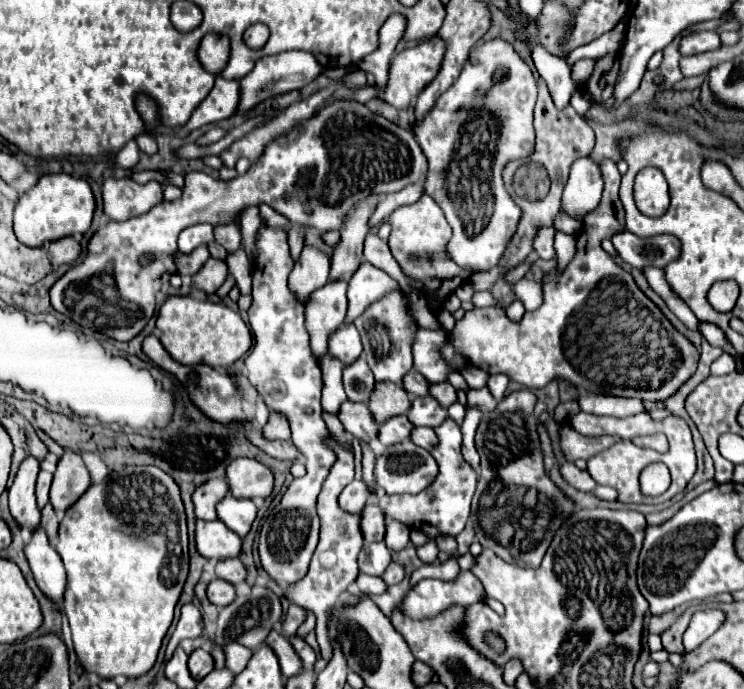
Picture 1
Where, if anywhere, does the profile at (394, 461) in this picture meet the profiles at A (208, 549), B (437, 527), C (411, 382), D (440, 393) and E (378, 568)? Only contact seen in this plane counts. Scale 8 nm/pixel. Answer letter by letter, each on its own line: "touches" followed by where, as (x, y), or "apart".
A: apart
B: touches (425, 488)
C: apart
D: apart
E: apart

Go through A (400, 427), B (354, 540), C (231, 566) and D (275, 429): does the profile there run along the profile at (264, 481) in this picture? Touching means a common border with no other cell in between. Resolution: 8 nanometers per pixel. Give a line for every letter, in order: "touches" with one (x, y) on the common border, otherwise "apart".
A: apart
B: apart
C: apart
D: apart

